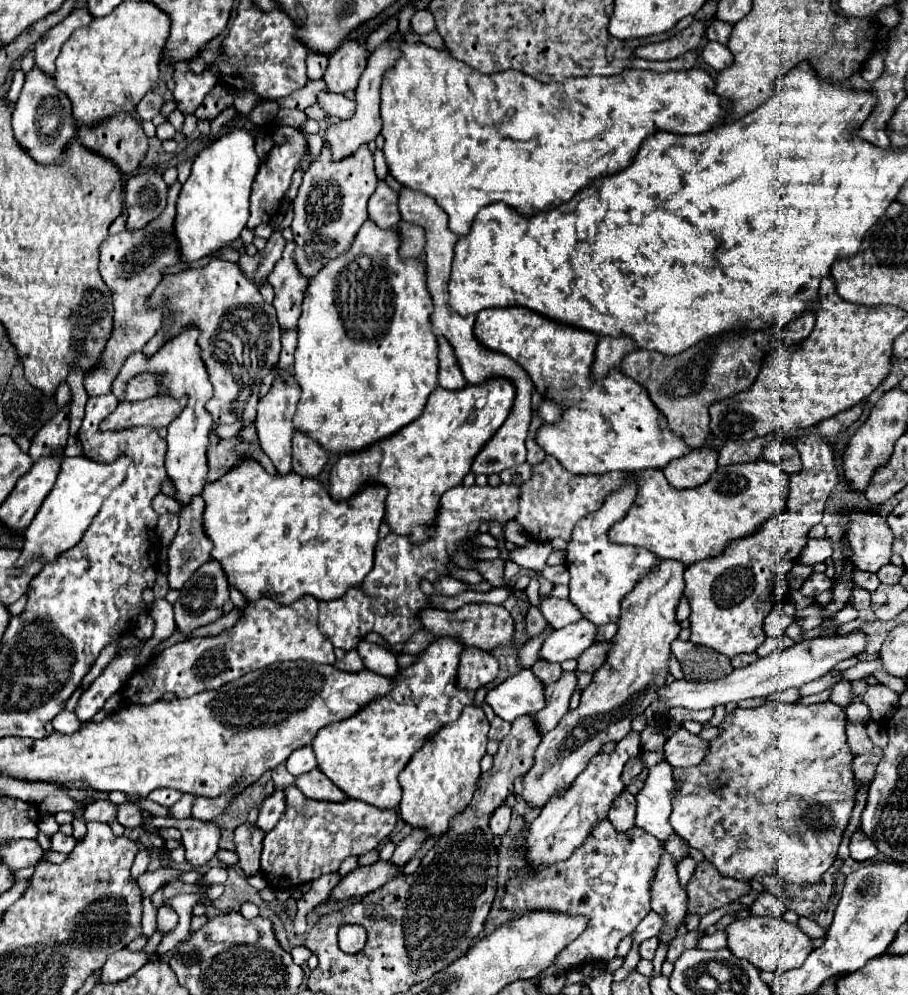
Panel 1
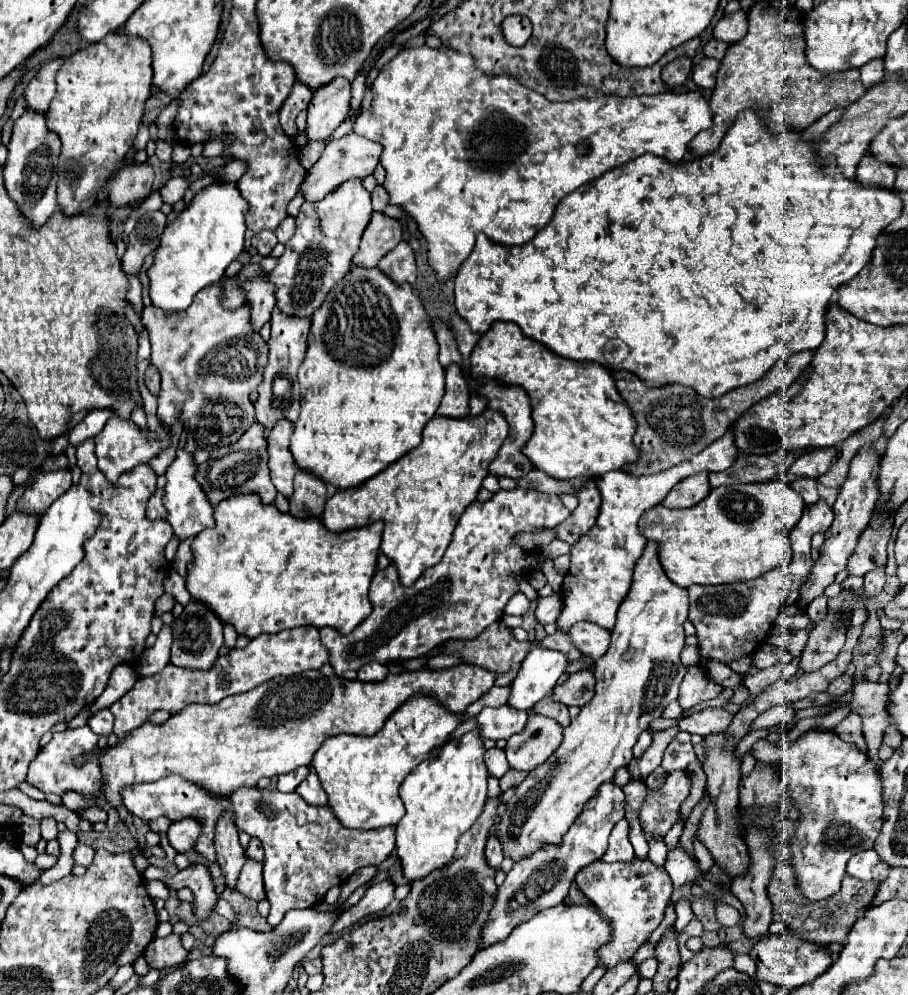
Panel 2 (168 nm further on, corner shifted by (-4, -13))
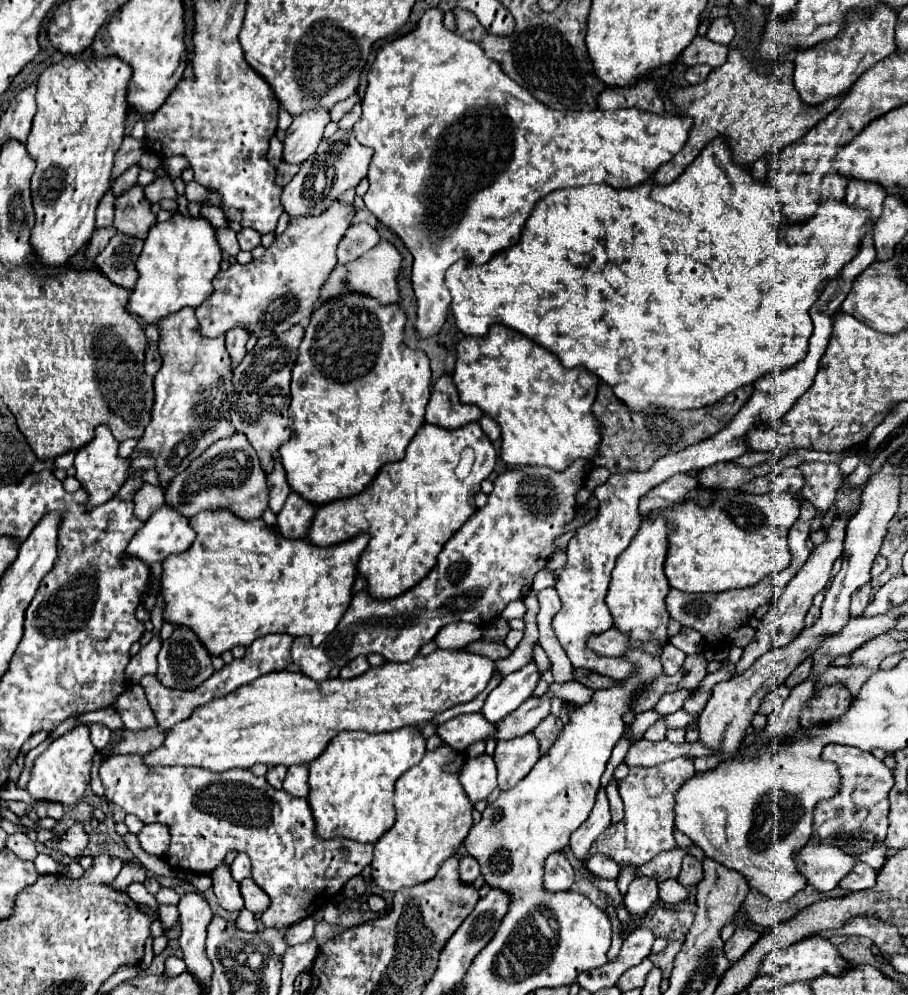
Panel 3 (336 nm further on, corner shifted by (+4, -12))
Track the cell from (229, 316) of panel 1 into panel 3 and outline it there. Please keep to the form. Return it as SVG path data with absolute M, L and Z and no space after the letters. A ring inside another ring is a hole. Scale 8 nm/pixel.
M192 306L180 310L180 314L170 314L164 322L156 322L156 326L160 332L158 352L162 356L162 368L154 376L152 422L146 426L136 450L152 452L152 458L158 462L160 486L166 488L170 480L184 472L208 446L236 432L228 420L234 392L234 368L228 358L226 336L204 338Z

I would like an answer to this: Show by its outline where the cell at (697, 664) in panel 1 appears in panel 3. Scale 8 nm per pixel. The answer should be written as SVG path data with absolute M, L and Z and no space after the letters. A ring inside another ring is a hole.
M676 690L676 692L668 692L664 694L658 704L654 706L654 710L662 716L668 716L668 714L674 714L676 710L682 708L682 704L686 702L686 698L690 696L690 690Z

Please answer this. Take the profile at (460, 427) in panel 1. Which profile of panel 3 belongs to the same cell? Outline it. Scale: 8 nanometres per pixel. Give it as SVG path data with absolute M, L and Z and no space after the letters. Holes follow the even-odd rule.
M470 422L462 426L460 430L440 430L440 426L424 424L412 438L412 442L406 448L404 460L398 462L388 462L382 466L382 470L376 474L372 484L362 494L350 496L350 498L340 498L328 504L318 506L314 514L314 522L308 534L308 540L314 542L316 546L332 546L338 542L344 542L360 532L370 534L370 542L358 562L358 572L368 578L368 590L374 598L392 598L400 596L414 584L418 584L436 564L436 558L442 550L442 546L448 542L448 538L472 516L476 510L474 496L480 492L480 482L490 476L496 464L496 450L490 442L490 438L484 434L478 422ZM464 446L472 446L476 454L476 462L472 466L472 472L468 478L460 480L456 478L456 466L460 460L460 452Z

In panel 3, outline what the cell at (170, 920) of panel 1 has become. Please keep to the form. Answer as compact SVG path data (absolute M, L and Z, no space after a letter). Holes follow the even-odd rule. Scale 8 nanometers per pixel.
M168 956L164 966L166 966L166 976L178 976L178 974L182 974L186 970L184 960L178 958L178 956Z

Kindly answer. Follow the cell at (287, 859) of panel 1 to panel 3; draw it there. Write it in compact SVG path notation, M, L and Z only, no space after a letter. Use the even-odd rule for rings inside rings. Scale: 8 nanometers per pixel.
M108 756L100 766L100 780L104 784L104 798L122 806L128 814L138 816L142 822L160 822L170 826L172 842L170 842L170 858L168 864L180 870L194 870L200 874L210 874L230 850L246 852L252 860L252 878L254 882L272 898L268 910L260 918L264 926L288 926L296 924L322 906L332 902L340 888L356 874L362 872L364 866L372 862L372 844L358 844L350 838L332 838L322 840L314 828L314 816L306 798L296 798L284 790L276 790L268 786L266 778L256 778L250 770L228 770L228 772L208 772L204 768L184 768L184 766L168 766L168 768L150 768L144 766L140 756Z

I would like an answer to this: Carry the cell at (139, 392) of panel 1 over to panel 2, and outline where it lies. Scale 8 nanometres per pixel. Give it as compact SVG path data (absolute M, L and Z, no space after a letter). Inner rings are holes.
M148 365L146 369L146 387L150 389L152 395L160 393L160 371L154 365Z

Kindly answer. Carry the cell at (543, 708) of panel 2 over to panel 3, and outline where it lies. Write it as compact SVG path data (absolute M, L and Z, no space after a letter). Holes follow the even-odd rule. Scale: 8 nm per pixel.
M548 714L548 716L536 726L534 736L536 736L538 742L540 742L540 754L542 754L542 756L550 750L552 742L556 740L556 736L560 734L562 728L564 728L564 722L562 722L558 716L554 716L554 714Z

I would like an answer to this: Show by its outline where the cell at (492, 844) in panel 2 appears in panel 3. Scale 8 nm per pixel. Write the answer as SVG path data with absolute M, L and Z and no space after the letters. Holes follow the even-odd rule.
M466 854L460 860L460 880L462 882L474 882L478 876L480 876L480 864L476 862L476 858Z

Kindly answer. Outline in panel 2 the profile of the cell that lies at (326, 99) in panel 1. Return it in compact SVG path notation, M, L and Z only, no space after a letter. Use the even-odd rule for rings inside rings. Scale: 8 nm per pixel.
M428 45L402 49L388 65L384 65L380 69L380 73L372 85L372 93L374 93L372 107L368 111L364 111L360 117L356 117L354 131L384 147L380 165L386 169L384 189L388 191L388 197L390 197L388 203L402 207L402 211L416 221L418 231L422 233L422 237L428 243L428 265L434 269L434 275L438 281L446 281L448 277L458 273L462 261L474 249L476 233L484 233L488 239L492 239L494 243L500 243L500 245L508 245L508 247L524 245L540 231L540 227L548 225L548 219L552 219L552 215L554 215L556 203L570 191L576 191L584 183L592 183L592 181L600 179L600 175L604 175L604 171L610 171L612 167L620 167L620 165L624 165L624 161L628 163L644 153L658 155L658 157L666 159L668 163L680 163L688 151L690 139L696 137L702 129L712 127L710 105L698 91L690 91L690 93L666 91L666 93L658 93L658 95L642 95L642 97L628 97L628 99L620 99L616 95L598 95L594 99L576 99L574 103L572 101L570 103L552 103L552 101L544 99L544 95L540 95L532 89L526 89L524 85L520 85L516 79L512 79L508 75L484 75L482 71L478 71L474 67L472 55L452 51L444 45L438 49L432 49Z

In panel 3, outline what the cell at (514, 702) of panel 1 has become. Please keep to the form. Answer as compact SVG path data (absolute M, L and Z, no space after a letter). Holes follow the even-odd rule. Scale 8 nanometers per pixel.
M460 714L438 726L438 734L444 744L464 752L472 742L488 740L496 734L496 722L488 722L482 714Z

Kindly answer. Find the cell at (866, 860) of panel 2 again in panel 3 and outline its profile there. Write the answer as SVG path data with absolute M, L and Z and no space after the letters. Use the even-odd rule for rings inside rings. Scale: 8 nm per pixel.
M856 862L856 866L852 868L852 874L840 880L840 888L846 888L850 892L866 890L866 888L872 888L874 884L876 884L876 870L872 870L866 862Z

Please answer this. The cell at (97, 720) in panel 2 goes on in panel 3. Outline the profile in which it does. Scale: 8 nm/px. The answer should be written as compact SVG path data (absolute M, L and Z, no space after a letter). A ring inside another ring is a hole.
M98 722L88 724L88 728L90 728L92 744L96 746L96 750L102 750L102 748L104 748L104 744L110 740L110 730L108 730L104 724L98 724Z

